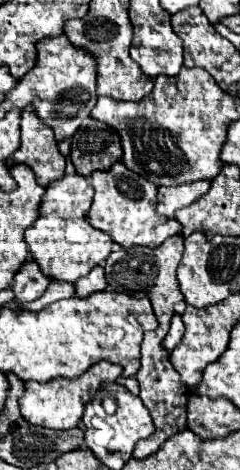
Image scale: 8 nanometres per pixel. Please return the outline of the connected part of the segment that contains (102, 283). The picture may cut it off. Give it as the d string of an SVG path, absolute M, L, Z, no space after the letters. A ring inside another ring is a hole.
M95 267L93 271L89 271L89 275L81 277L75 283L75 295L77 297L85 297L85 295L91 295L95 291L105 291L105 287L107 287L107 281L105 281L103 269Z

